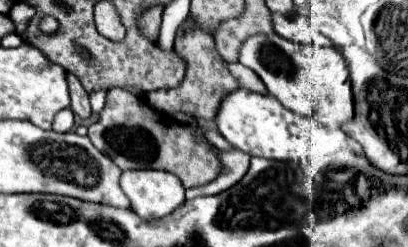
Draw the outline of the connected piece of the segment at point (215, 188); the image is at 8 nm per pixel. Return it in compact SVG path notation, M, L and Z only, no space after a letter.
M219 151L219 161L221 161L221 171L217 175L217 179L213 179L207 185L195 187L195 189L186 189L185 197L187 200L199 195L217 195L229 187L233 187L235 183L241 181L241 177L247 173L249 169L249 155L243 151Z

